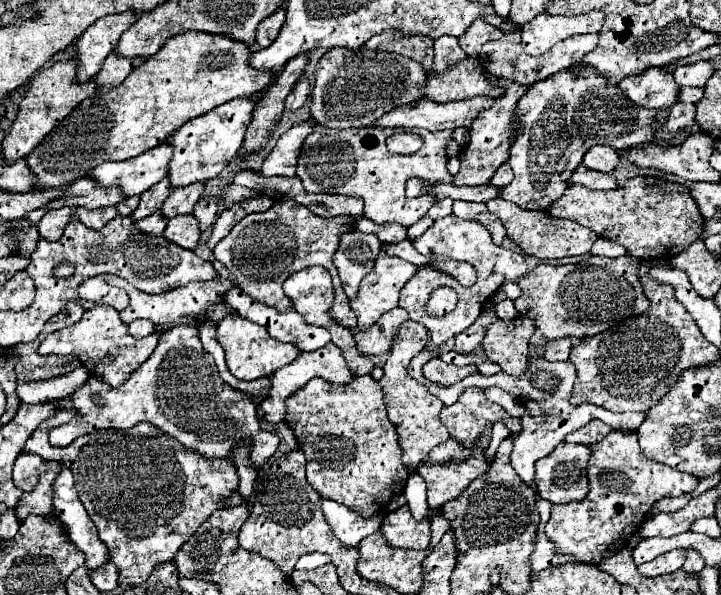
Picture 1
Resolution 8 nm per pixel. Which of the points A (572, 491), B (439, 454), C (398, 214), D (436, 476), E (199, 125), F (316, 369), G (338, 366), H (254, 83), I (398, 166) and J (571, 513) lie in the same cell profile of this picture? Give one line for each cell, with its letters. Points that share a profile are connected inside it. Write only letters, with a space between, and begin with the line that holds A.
A
B
C I
D
E
F G
H
J

